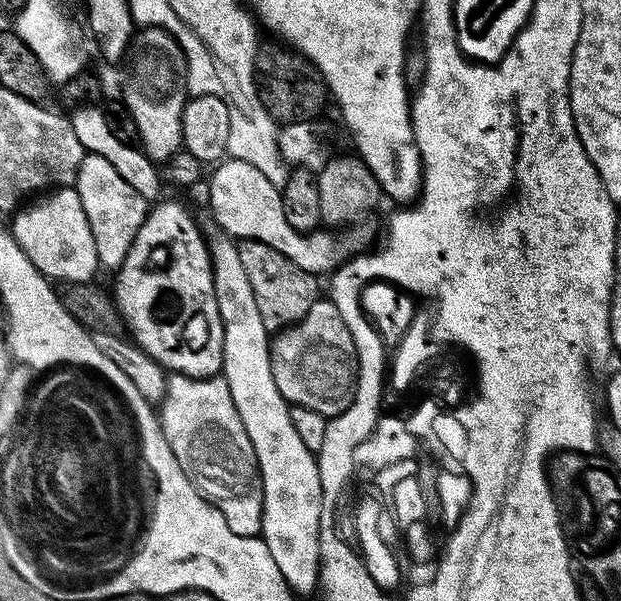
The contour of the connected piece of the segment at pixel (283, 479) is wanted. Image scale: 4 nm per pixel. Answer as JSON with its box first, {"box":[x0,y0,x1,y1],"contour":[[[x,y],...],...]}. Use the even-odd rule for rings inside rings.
{"box":[209,233,323,584],"contour":[[[226,233],[218,234],[210,236],[209,250],[213,269],[213,293],[217,297],[217,313],[221,313],[223,326],[221,378],[229,385],[229,393],[233,393],[233,405],[237,405],[237,413],[241,413],[245,433],[249,433],[249,441],[253,441],[253,449],[257,453],[257,465],[263,482],[263,523],[267,529],[271,551],[274,551],[275,559],[282,564],[291,583],[298,584],[303,577],[301,575],[314,576],[319,570],[319,522],[323,508],[319,464],[316,456],[301,441],[300,434],[290,420],[290,406],[283,400],[273,381],[269,329],[261,317],[261,309],[257,309],[249,276],[241,265],[239,243]]]}

